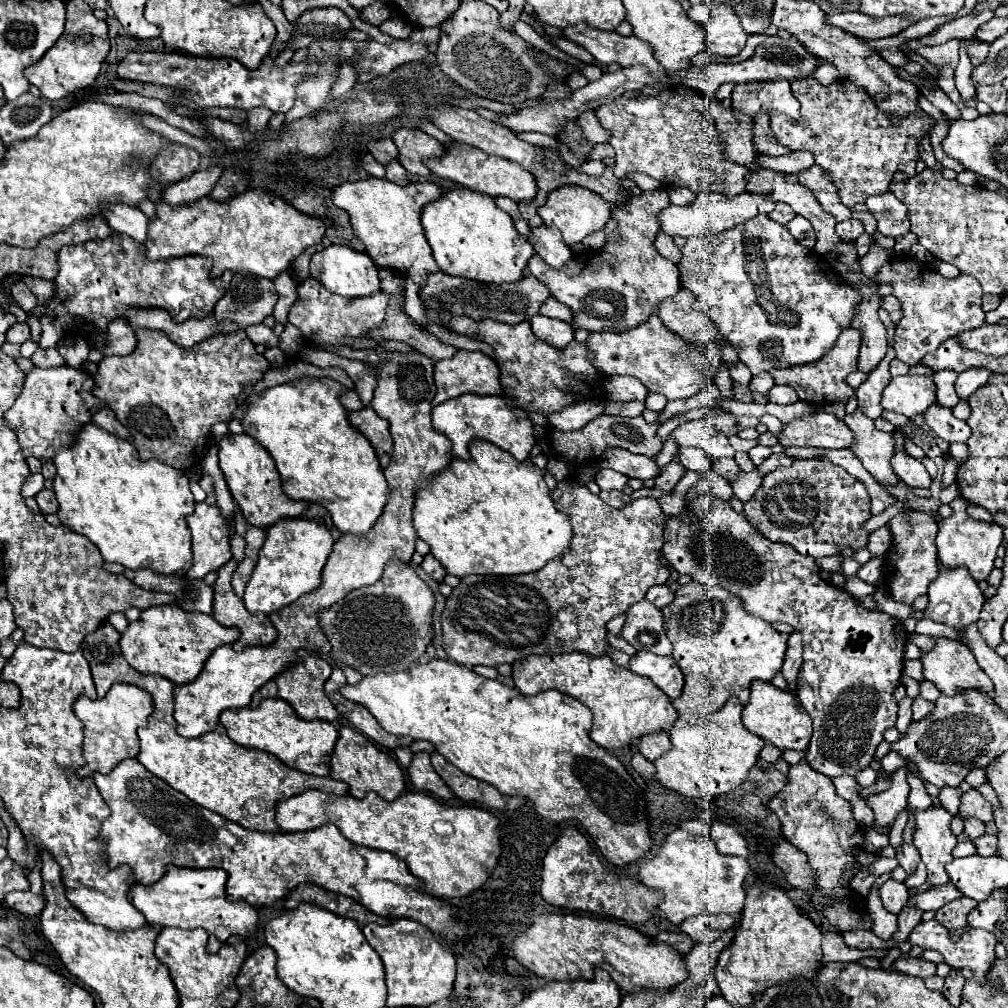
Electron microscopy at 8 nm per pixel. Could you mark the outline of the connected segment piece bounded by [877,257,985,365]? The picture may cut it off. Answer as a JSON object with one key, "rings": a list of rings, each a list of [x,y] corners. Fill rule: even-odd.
{"rings":[[[905,257],[887,261],[877,277],[893,287],[893,295],[903,305],[903,319],[895,327],[895,353],[907,365],[917,365],[925,353],[935,351],[947,337],[977,329],[985,323],[985,311],[981,309],[983,291],[969,275],[945,279],[939,273],[927,271],[923,263]]]}

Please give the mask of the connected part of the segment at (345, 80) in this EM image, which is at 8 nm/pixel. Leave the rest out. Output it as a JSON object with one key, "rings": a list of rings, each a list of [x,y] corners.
{"rings":[[[345,63],[345,65],[339,69],[339,77],[337,77],[337,81],[333,83],[329,97],[331,97],[331,99],[339,99],[339,97],[345,95],[347,91],[351,91],[355,85],[357,85],[357,71],[353,69],[353,65]]]}

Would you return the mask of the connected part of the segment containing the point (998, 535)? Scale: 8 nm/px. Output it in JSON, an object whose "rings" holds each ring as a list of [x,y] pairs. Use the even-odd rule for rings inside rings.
{"rings":[[[963,497],[955,499],[949,503],[953,509],[953,515],[947,519],[939,519],[939,531],[937,531],[937,551],[939,551],[939,561],[943,565],[949,567],[967,567],[971,577],[975,581],[983,581],[989,577],[989,573],[993,571],[993,561],[995,561],[995,553],[1003,541],[1003,527],[997,523],[987,523],[987,521],[979,521],[967,515],[967,501]]]}

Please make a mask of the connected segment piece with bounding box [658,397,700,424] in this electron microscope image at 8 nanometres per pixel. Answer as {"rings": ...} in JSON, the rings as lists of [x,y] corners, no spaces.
{"rings":[[[691,397],[685,400],[669,400],[666,407],[661,412],[658,423],[662,424],[674,415],[686,413],[697,407],[700,407],[700,405],[698,406],[696,397]]]}

